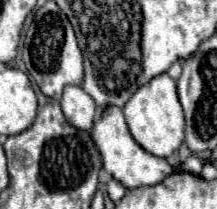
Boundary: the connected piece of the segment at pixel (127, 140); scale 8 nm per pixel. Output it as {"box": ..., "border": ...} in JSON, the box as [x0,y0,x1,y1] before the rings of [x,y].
{"box":[91,106,173,188],"border":[[[107,106],[101,112],[101,116],[95,120],[93,130],[91,130],[91,136],[93,136],[93,142],[95,142],[97,150],[101,152],[103,168],[115,180],[119,180],[127,188],[139,188],[139,186],[159,184],[159,182],[163,182],[173,172],[173,168],[169,166],[169,162],[165,158],[159,158],[159,156],[149,154],[147,150],[143,150],[135,142],[135,138],[131,136],[131,132],[127,128],[127,122],[125,122],[125,116],[123,116],[123,110],[121,108]]]}

